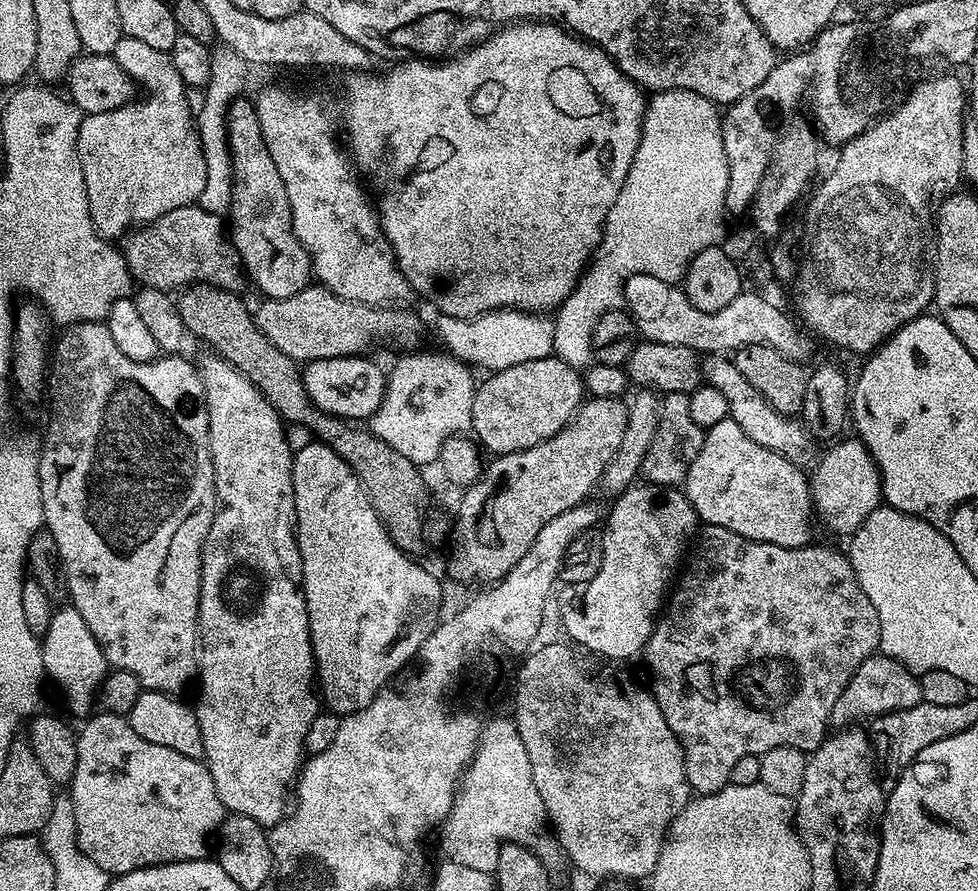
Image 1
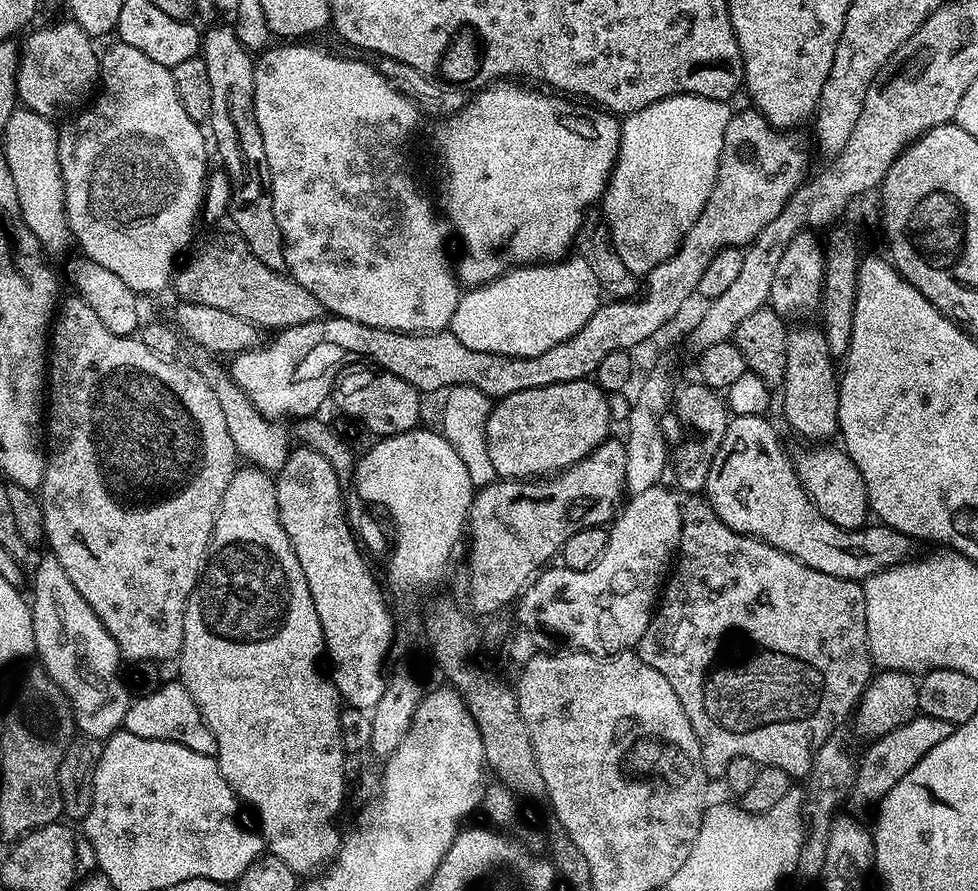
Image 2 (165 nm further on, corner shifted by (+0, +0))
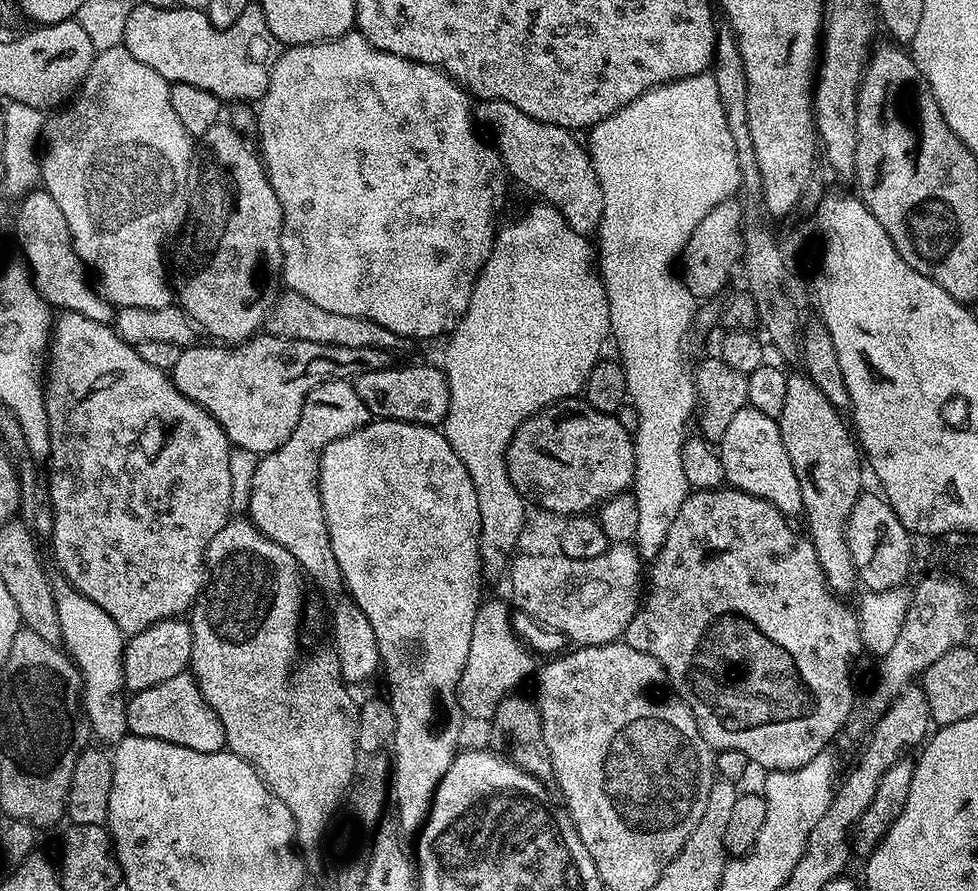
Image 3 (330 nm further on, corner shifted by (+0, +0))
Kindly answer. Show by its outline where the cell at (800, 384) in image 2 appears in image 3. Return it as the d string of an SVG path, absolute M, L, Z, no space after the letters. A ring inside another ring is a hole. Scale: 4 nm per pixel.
M807 374L799 375L789 375L786 382L786 399L778 418L782 446L786 446L786 454L790 454L790 466L794 466L798 487L802 489L802 516L808 519L806 535L818 554L826 582L833 592L845 594L858 588L846 530L850 510L854 510L854 502L862 494L862 453L845 417L844 420L840 417L843 416L841 411L832 405L826 394L822 394L822 390L818 390L818 386L814 386Z

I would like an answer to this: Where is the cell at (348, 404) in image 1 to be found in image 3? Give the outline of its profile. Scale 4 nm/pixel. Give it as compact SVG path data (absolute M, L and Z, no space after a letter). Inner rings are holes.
M412 364L409 368L389 366L355 377L355 399L364 403L373 417L429 426L443 425L450 406L447 375L432 364Z

